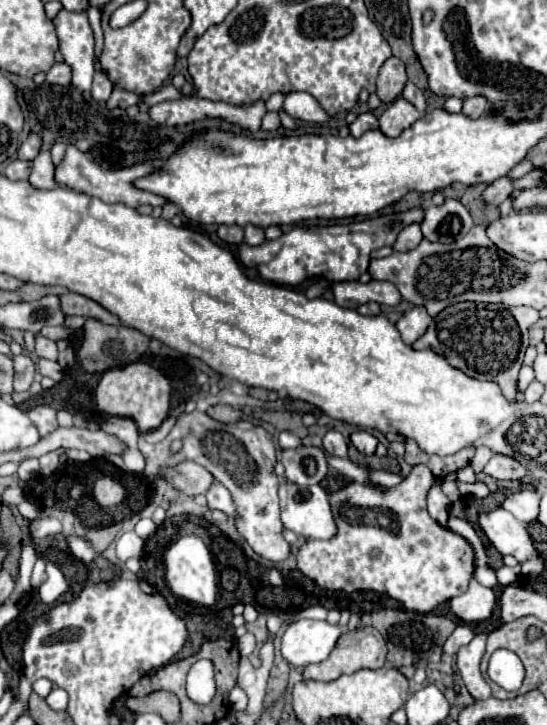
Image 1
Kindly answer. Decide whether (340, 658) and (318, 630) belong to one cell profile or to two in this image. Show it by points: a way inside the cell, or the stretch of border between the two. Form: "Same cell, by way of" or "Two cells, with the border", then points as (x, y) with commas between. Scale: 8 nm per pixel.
Two cells, with the border (300, 671), (308, 664), (320, 663), (326, 660), (347, 631)

